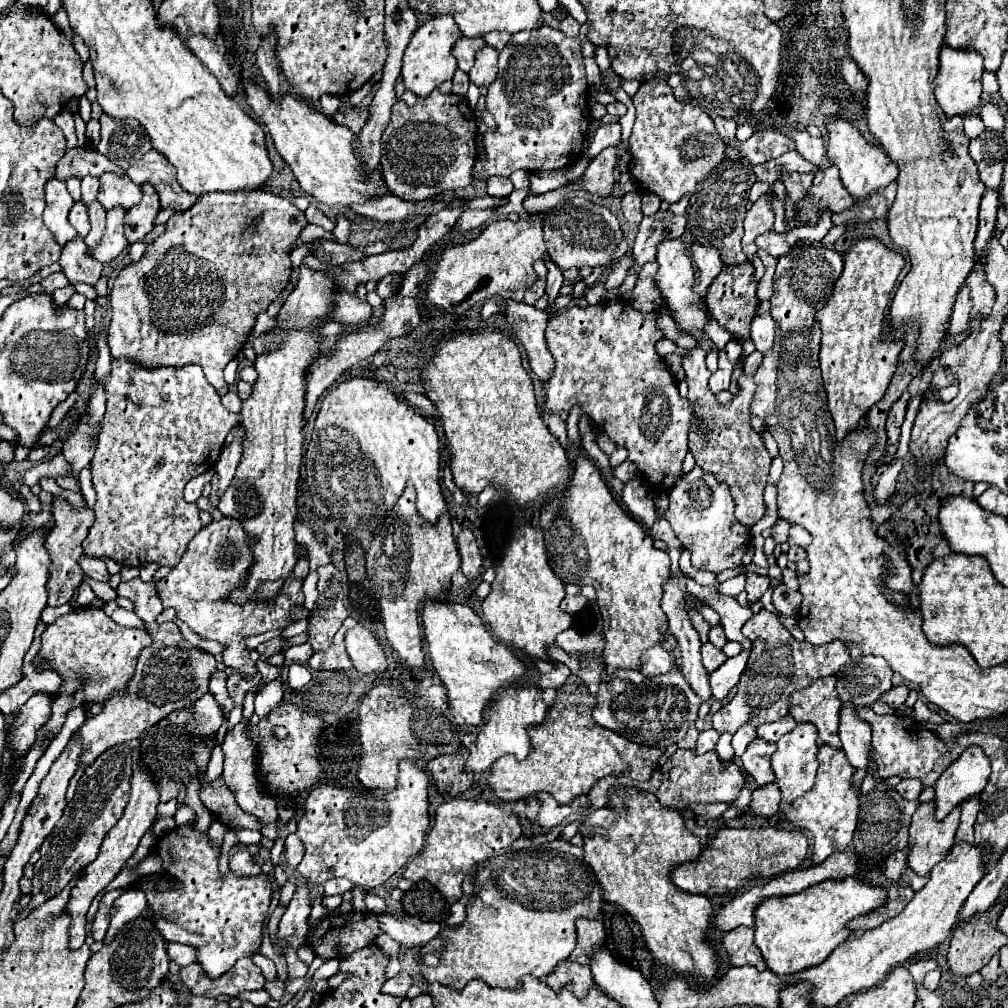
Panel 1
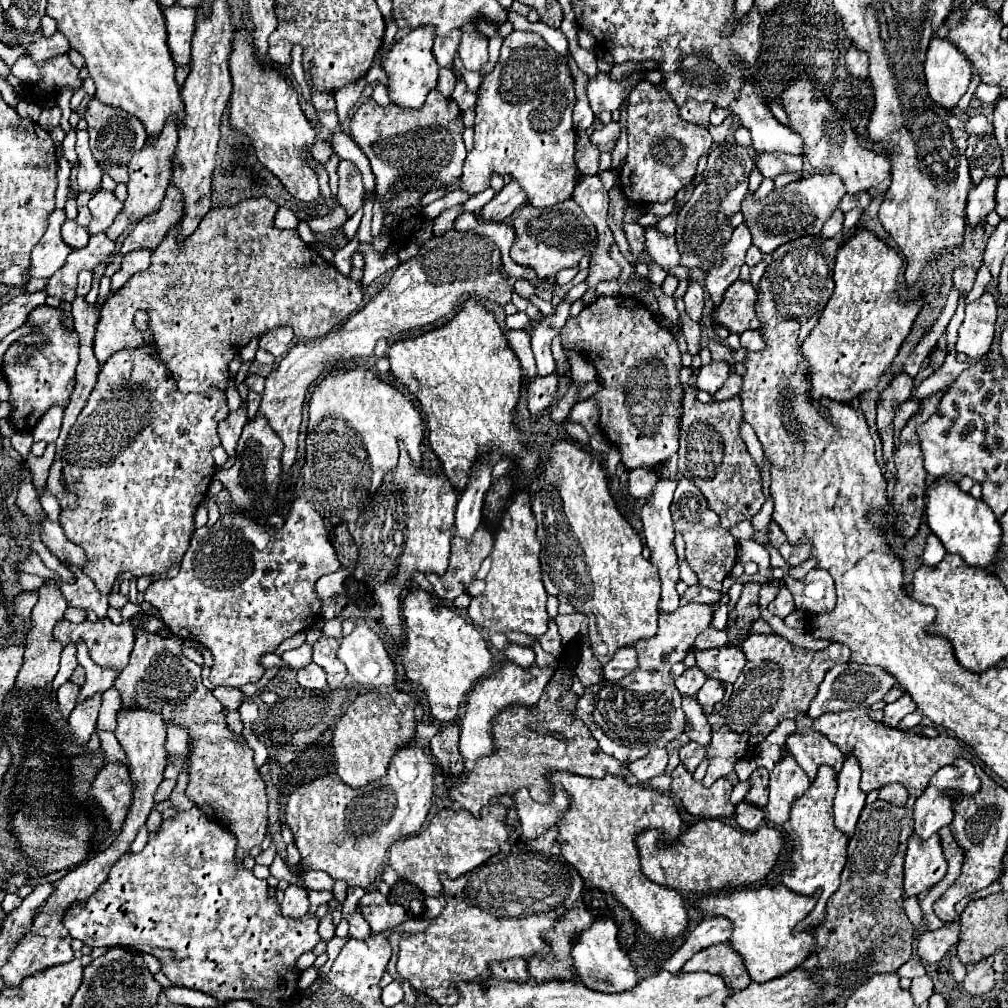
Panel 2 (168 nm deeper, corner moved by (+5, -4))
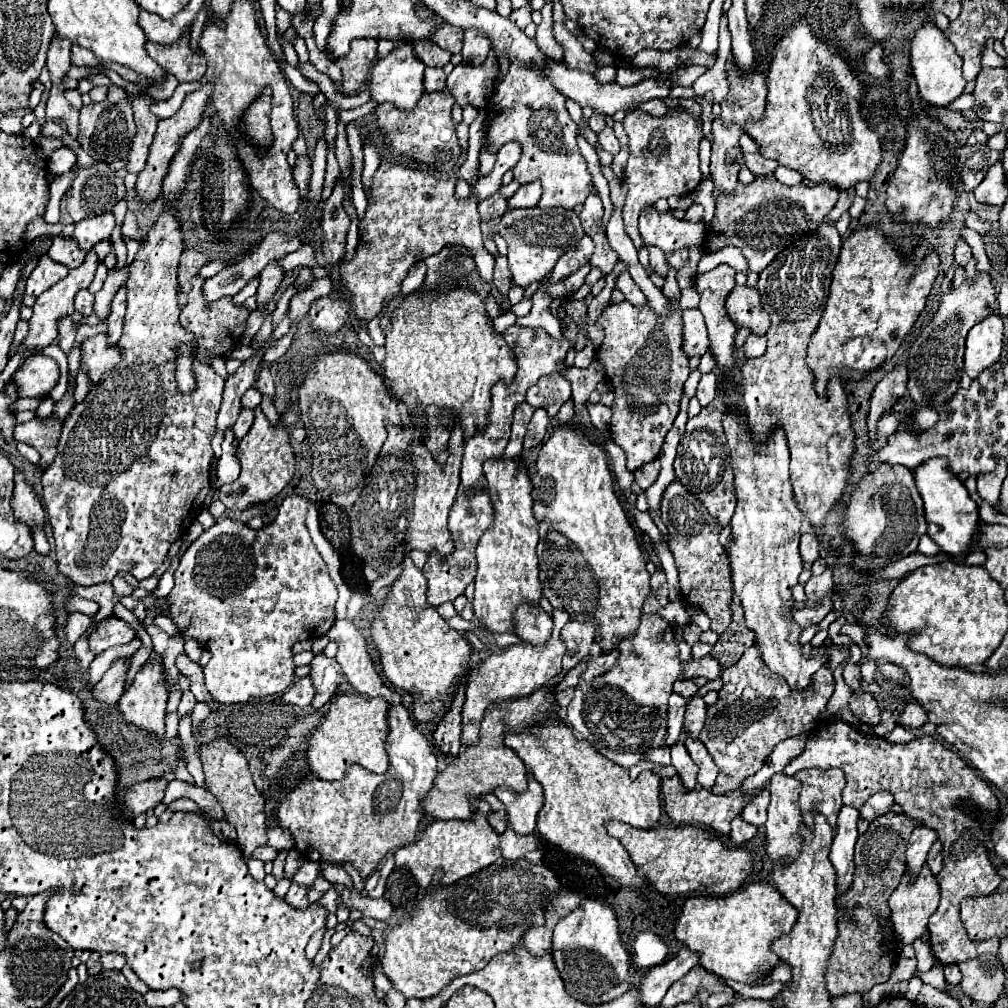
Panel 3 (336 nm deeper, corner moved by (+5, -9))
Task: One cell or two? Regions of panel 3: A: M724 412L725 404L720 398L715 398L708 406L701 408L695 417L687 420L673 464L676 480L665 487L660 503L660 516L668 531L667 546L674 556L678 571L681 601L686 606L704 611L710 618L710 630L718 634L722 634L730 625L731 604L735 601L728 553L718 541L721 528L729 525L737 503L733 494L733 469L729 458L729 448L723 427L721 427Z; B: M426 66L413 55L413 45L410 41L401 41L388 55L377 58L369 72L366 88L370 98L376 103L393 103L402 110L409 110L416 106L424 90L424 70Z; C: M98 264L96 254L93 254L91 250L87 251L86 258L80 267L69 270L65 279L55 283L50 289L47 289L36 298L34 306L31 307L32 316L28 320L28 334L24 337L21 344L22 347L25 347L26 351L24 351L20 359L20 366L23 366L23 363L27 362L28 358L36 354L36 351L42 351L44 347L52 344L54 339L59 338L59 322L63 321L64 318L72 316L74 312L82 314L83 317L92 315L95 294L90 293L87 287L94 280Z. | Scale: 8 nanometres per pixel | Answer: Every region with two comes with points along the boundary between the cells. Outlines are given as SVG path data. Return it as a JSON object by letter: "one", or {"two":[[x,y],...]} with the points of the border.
{"A":{"two":[[676,480],[705,507],[721,527]]},"B":"one","C":{"two":[[86,288],[81,289],[75,295],[75,311]]}}

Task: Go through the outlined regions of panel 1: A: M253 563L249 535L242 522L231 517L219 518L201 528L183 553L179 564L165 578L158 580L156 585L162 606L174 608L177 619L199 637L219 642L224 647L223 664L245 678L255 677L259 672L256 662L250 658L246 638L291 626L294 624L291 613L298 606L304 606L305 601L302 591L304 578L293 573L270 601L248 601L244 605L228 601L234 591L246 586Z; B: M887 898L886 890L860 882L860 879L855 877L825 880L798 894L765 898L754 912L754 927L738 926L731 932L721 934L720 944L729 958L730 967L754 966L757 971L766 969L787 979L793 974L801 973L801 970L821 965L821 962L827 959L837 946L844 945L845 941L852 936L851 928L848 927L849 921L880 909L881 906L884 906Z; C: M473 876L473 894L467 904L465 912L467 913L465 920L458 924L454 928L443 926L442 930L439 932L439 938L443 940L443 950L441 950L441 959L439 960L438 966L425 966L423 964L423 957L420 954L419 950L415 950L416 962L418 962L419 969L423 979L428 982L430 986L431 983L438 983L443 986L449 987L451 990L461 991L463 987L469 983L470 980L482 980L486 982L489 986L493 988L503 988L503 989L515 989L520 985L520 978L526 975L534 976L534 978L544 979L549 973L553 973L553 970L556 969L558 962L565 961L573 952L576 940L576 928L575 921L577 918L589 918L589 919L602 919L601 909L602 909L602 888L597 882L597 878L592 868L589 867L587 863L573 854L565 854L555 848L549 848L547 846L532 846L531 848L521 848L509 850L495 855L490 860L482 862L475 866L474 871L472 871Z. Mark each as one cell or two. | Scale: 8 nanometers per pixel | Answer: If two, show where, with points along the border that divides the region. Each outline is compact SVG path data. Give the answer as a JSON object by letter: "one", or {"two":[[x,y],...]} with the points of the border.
{"A":"one","B":{"two":[[754,927],[753,941],[762,956],[766,968]]},"C":"one"}

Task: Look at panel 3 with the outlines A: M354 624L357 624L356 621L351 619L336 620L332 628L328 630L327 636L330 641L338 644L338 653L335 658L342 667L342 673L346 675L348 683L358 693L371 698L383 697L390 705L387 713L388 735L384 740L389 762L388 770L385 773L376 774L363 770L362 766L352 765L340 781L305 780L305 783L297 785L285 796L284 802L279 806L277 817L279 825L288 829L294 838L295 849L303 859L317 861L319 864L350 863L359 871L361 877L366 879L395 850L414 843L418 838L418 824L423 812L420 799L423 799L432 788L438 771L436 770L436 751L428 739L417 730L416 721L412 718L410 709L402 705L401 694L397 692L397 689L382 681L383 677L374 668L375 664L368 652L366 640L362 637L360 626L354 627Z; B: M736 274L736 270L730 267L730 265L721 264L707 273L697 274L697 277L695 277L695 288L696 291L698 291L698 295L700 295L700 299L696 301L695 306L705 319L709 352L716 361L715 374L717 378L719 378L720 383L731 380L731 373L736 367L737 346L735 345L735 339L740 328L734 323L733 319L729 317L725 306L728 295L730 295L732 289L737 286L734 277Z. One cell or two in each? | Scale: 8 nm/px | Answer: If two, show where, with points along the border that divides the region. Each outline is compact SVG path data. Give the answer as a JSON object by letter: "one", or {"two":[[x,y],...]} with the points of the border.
{"A":"one","B":"one"}

